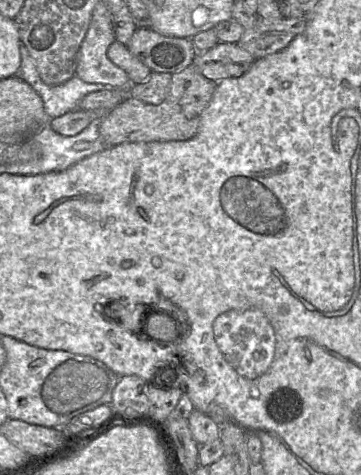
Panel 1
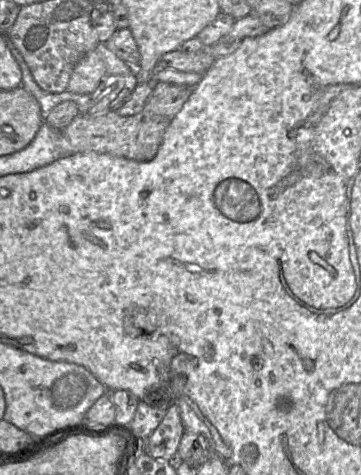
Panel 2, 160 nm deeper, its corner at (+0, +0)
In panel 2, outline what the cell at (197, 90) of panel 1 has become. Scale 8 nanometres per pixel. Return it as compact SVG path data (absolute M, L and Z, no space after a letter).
M158 81L155 82L143 110L137 114L121 116L116 111L102 115L79 113L62 130L70 145L71 154L97 152L135 161L152 160L157 154L167 127L188 100L193 88Z

